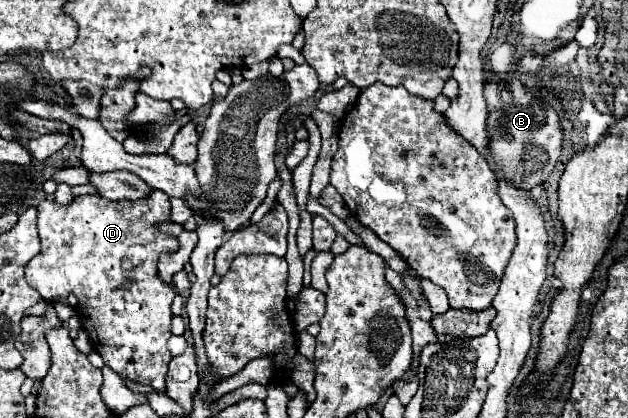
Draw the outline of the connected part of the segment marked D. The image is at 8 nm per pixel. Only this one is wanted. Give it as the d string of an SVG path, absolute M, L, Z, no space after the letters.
M153 190L147 198L135 202L111 202L99 196L81 196L75 198L71 206L61 206L55 200L43 200L37 206L41 254L25 268L27 282L39 290L45 300L65 296L67 292L77 296L77 316L89 332L95 350L111 370L121 378L151 385L159 393L166 392L167 364L171 360L167 340L171 336L171 302L175 292L159 278L157 260L161 254L177 250L177 238L157 234L155 226L169 220L169 210L169 196L161 190Z

